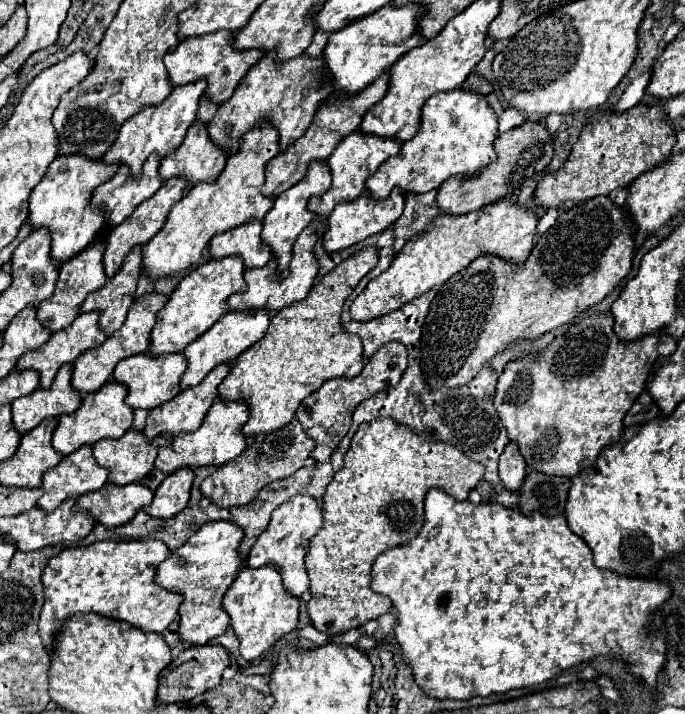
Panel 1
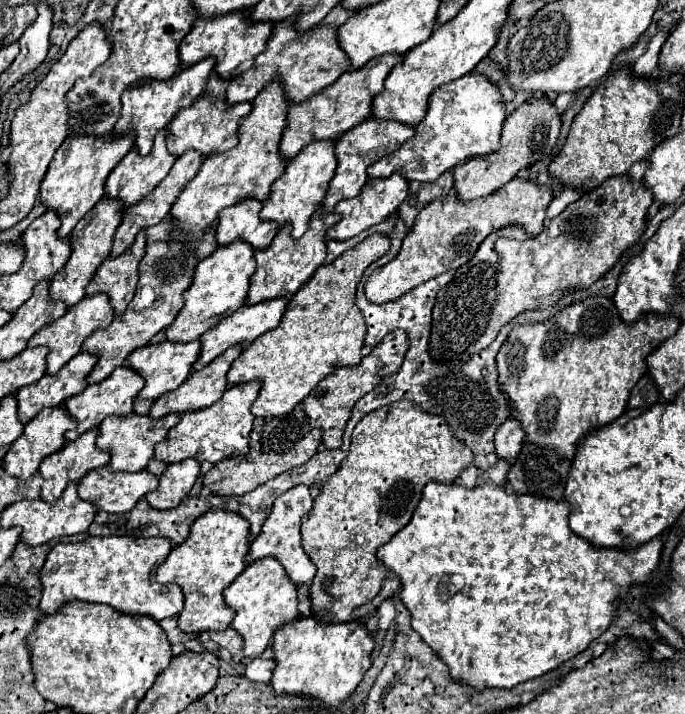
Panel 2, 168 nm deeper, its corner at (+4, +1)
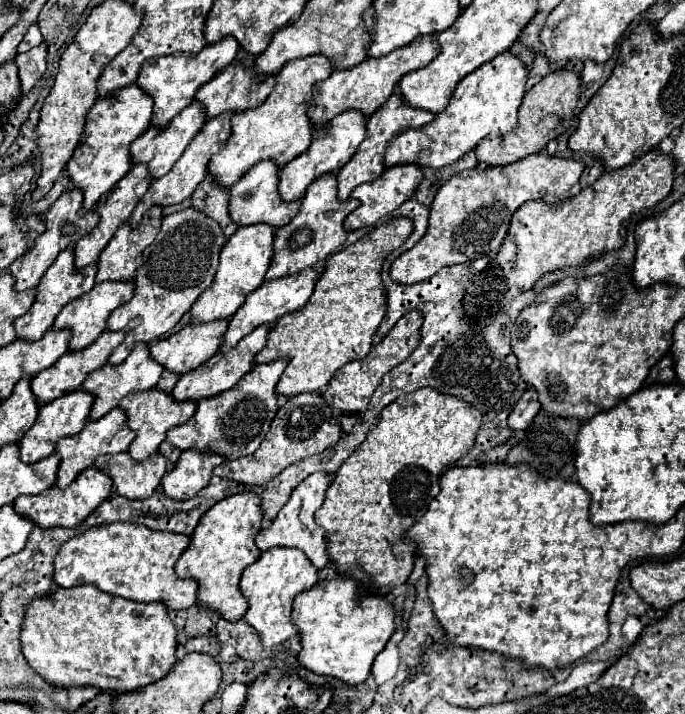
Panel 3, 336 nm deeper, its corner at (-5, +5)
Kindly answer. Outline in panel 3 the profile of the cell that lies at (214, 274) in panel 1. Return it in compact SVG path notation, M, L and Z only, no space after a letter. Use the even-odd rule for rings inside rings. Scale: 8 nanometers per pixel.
M266 223L254 227L238 227L220 253L220 265L214 275L212 287L206 289L190 309L192 321L208 323L214 319L232 317L238 311L238 307L246 301L246 297L264 283L264 275L272 263L272 245L274 227L266 227Z

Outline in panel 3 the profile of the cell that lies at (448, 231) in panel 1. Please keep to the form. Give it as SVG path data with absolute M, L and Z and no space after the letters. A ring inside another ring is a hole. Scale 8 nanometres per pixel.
M546 151L528 155L508 167L474 167L450 177L436 193L430 205L430 227L426 235L408 251L404 251L390 269L396 283L410 285L432 277L438 269L470 263L484 255L498 253L508 235L514 211L530 199L558 203L570 195L570 187L578 183L584 171L580 159L564 159Z

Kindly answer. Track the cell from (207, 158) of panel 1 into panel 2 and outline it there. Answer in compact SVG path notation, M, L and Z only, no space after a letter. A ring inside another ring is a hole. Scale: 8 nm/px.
M201 95L187 111L181 111L167 127L167 149L171 155L179 157L185 151L199 151L203 157L209 157L213 153L221 153L231 149L239 139L239 123L243 117L247 117L251 111L251 103L241 103L233 107L225 107L223 101L217 101L209 95Z

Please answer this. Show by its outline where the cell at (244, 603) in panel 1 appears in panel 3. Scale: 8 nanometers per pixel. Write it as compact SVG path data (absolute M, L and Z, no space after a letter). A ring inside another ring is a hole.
M294 547L268 549L258 557L256 563L244 569L240 581L240 589L248 599L248 611L244 613L244 621L250 623L260 633L262 645L266 649L272 649L298 633L298 629L294 629L290 619L292 601L300 591L306 591L316 583L318 583L318 571L308 561L308 557Z

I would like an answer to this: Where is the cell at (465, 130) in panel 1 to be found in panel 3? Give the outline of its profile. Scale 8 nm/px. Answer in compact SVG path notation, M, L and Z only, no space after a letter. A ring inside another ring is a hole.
M510 51L496 55L490 63L478 67L456 85L446 111L438 113L432 123L394 137L384 155L386 165L416 163L420 167L440 169L472 151L486 135L510 133L518 125L518 107L526 95L526 81L528 67L516 55Z

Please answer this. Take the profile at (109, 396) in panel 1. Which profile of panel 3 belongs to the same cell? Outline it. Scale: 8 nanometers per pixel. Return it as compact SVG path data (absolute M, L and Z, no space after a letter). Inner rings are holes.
M148 343L136 345L136 347L132 349L132 353L126 357L124 363L120 363L120 365L110 365L110 363L106 363L104 367L96 369L96 371L84 381L84 385L82 385L82 389L94 393L94 397L96 397L88 421L96 421L96 419L100 419L102 415L106 415L108 411L112 411L112 409L122 401L122 397L128 395L130 391L148 391L148 389L156 387L162 371L164 371L164 369L160 367L160 363L156 363L156 361L150 357Z

